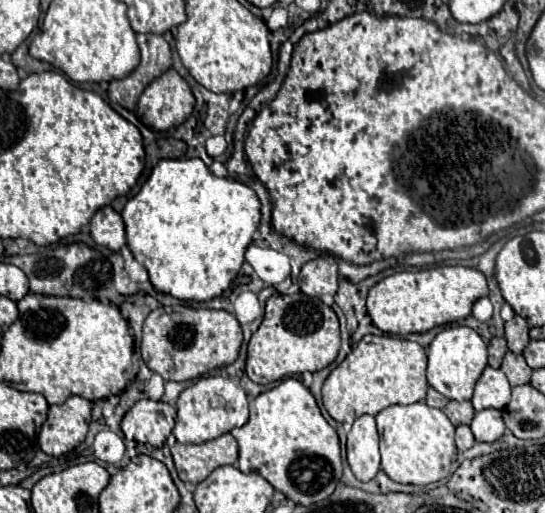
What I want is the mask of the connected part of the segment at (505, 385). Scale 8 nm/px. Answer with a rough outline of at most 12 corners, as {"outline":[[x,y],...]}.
{"outline":[[486,367],[472,405],[504,409],[510,383],[502,369]]}

